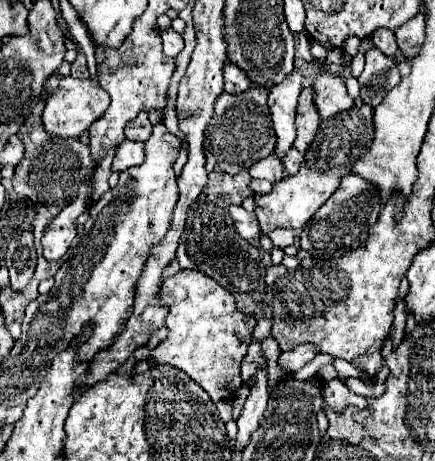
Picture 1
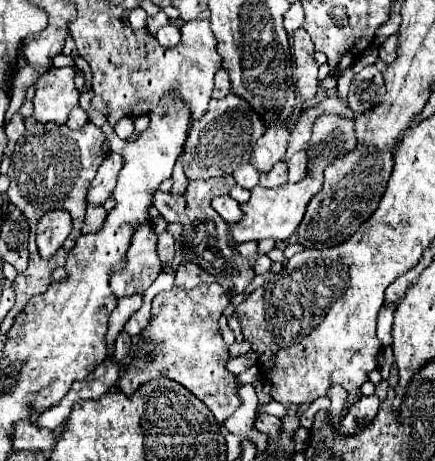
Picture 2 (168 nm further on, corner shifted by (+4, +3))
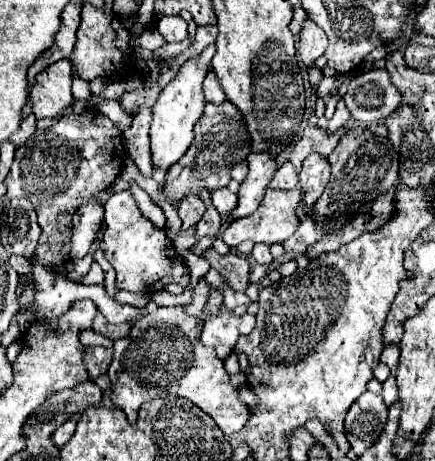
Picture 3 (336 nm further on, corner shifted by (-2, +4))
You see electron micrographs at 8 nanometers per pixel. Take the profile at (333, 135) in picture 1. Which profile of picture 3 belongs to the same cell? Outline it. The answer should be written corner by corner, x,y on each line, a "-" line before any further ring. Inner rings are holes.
268,188
266,190
266,194
264,194
264,198
262,198
262,202
260,202
260,206
258,206
258,210
256,212
252,212
252,214
248,214
248,216
244,216
242,220
232,220
230,222
230,226
224,230
224,234
222,234
222,240
228,244
228,246
232,246
232,248
236,248
240,242
244,242
244,240
252,240
252,242
264,242
264,244
274,244
274,242
284,242
286,238
290,238
296,230
298,230
298,226
300,226
300,218
298,218
298,206
300,206
300,202
302,202
302,196
304,196
304,192
300,190
300,188
294,188
294,190
290,190
290,192
278,192
278,190
272,190
272,188

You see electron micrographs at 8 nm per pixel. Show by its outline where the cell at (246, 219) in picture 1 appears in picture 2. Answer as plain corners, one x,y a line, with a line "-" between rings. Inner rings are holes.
230,195
214,197
214,199
212,199
212,207
218,211
218,215
220,215
228,225
232,225
232,223
236,221
236,217
242,215
240,205
238,205

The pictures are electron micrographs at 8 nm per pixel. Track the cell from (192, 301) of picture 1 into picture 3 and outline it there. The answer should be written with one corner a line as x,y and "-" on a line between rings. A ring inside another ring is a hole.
182,306
158,308
152,316
142,318
134,326
134,338
114,342
114,358
108,370
112,380
112,402
122,408
128,420
138,418
140,404
164,396
176,394
214,418
226,436
244,428
250,408
238,398
238,390
230,384
230,376
224,370
224,360
216,358
212,348
200,342
200,318
188,316

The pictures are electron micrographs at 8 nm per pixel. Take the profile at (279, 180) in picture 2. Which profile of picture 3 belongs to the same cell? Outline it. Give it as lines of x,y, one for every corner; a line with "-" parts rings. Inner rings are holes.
284,162
278,172
274,174
270,188
276,190
294,190
298,186
298,176
296,176
296,168
290,162

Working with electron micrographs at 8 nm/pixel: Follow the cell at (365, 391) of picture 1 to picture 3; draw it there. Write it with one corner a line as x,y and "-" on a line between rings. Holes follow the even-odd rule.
390,376
390,378
384,382
384,392
382,392
382,396
384,396
384,402
386,402
388,406
398,398
398,386
396,386
396,378
394,378
394,376

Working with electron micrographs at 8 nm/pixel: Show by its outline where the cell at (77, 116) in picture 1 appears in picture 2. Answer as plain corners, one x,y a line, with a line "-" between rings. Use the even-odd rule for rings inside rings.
50,67
36,81
36,95
32,99
36,121
66,125
68,113
78,105
80,97
74,77
74,67

